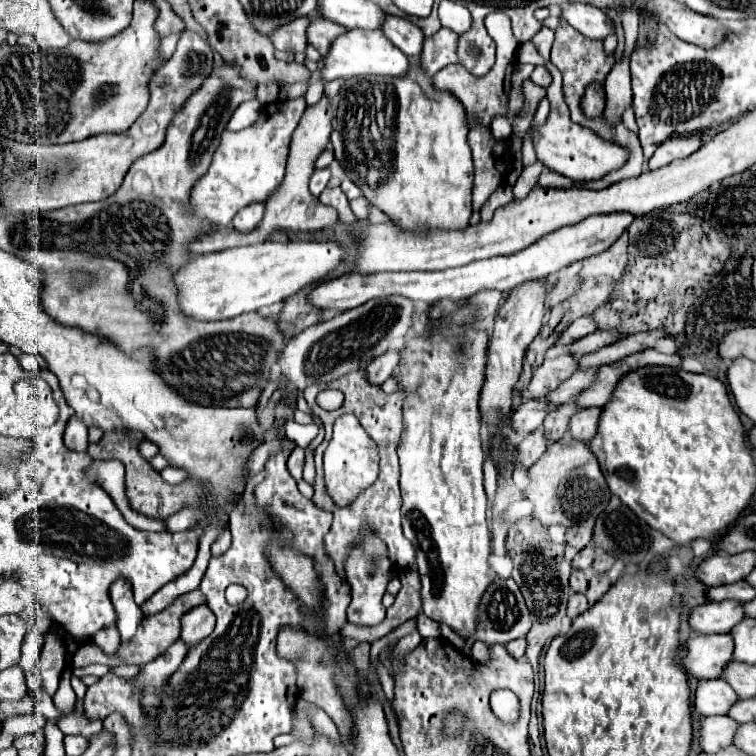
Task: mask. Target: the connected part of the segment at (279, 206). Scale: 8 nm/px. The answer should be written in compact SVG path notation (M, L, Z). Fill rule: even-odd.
M323 95L319 103L309 105L301 117L299 127L295 129L293 137L291 137L289 161L287 161L287 175L281 183L281 187L269 197L267 207L265 207L265 217L261 221L261 225L247 235L241 235L237 231L231 233L209 233L199 237L197 241L191 243L191 251L193 253L211 253L211 251L221 251L221 249L229 249L229 247L239 247L239 245L253 245L253 243L261 243L265 239L269 239L271 231L275 229L291 229L291 231L315 231L315 229L323 229L329 225L337 223L337 211L329 209L329 205L321 205L317 197L309 195L309 177L315 171L315 161L317 157L323 153L325 145L330 142L331 131L333 131L333 107L329 103L329 99Z

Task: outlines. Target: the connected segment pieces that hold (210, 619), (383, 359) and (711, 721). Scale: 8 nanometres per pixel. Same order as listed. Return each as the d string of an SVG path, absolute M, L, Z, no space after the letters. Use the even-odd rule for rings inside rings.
M197 605L181 617L181 639L193 647L205 639L215 627L215 615L207 605Z
M385 353L385 355L377 357L377 359L373 359L373 361L367 365L367 369L365 369L369 381L381 385L381 383L393 373L393 369L397 367L397 359L399 359L397 353Z
M727 715L703 717L699 727L699 745L705 753L717 753L719 749L733 743L733 735L737 731L737 723Z

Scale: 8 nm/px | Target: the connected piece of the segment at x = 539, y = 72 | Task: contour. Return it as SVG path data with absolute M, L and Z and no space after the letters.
M535 67L533 75L531 75L531 81L537 83L539 87L549 87L549 83L551 83L551 73L549 73L545 67Z

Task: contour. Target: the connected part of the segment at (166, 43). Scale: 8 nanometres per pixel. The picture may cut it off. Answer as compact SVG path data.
M175 33L175 35L169 35L169 37L165 37L165 39L163 39L161 53L165 55L165 59L169 59L169 57L173 55L173 51L175 51L175 45L177 45L177 41L179 41L179 37L181 37L181 33Z

